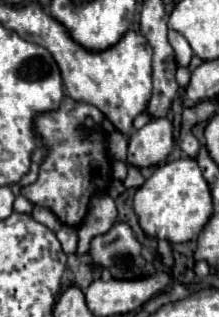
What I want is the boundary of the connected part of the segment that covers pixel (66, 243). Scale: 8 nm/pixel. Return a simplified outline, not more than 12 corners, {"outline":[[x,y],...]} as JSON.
{"outline":[[63,225],[57,239],[67,255],[77,251],[77,227]]}

